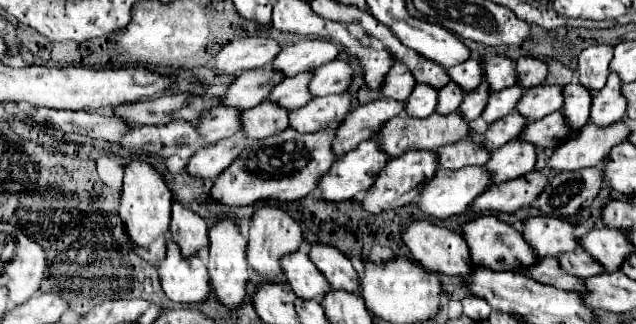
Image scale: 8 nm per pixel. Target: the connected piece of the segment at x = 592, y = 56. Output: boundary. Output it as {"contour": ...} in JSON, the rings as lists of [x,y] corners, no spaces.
{"contour":[[[594,44],[580,52],[580,56],[578,56],[580,84],[586,86],[590,92],[596,92],[606,84],[606,78],[610,74],[612,50],[614,50],[614,46],[610,46],[610,44]]]}

